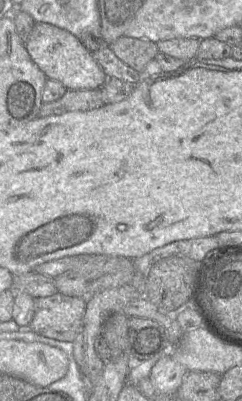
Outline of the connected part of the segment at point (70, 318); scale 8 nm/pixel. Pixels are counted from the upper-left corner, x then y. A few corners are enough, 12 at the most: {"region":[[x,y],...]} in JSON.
{"region":[[56,292],[34,299],[28,327],[73,342],[87,297]]}

